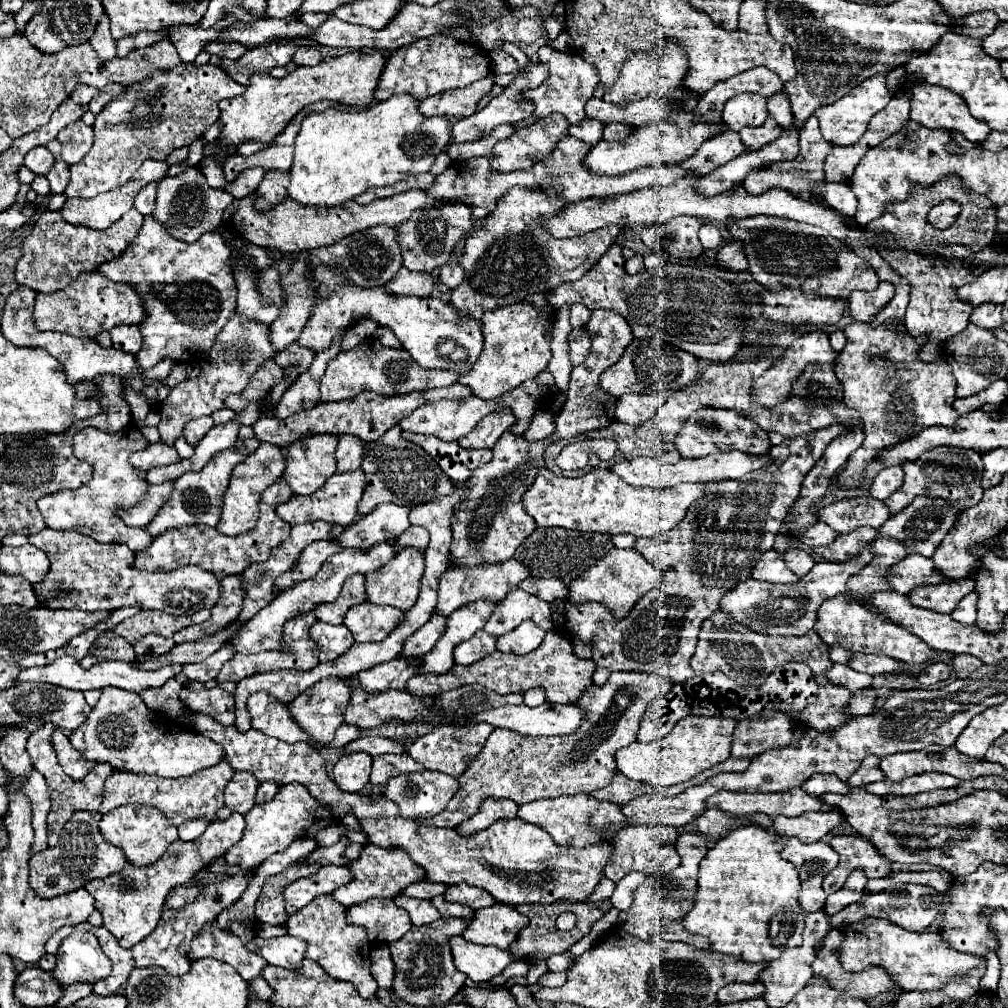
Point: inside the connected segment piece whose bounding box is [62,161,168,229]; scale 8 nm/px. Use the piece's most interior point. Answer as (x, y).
(100, 212)

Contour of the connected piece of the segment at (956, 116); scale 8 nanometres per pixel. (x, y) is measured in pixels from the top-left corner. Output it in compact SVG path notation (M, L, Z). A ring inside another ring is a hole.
M914 83L912 89L910 89L910 99L912 99L910 119L914 119L916 123L920 123L924 127L930 127L930 129L954 129L954 131L962 133L972 143L984 141L992 131L990 125L986 125L986 121L978 121L976 117L970 117L970 111L966 109L966 103L962 101L962 97L958 97L956 93L950 93L948 89L942 89L940 85Z

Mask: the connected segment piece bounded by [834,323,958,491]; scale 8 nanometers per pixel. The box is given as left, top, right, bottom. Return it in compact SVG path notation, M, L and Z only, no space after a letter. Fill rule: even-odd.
M852 323L844 329L846 337L848 337L848 345L842 349L842 357L836 363L836 377L842 381L844 385L844 401L846 405L850 405L852 409L856 409L862 417L864 423L864 441L862 445L848 457L846 467L836 475L836 483L840 489L858 489L864 483L864 473L866 467L878 457L878 453L882 453L882 449L896 445L898 441L908 441L910 437L914 437L914 433L920 433L924 427L932 427L932 425L954 425L958 419L958 413L952 409L952 401L956 399L954 389L956 389L956 381L950 373L950 365L946 365L946 359L936 359L932 363L924 363L918 359L918 351L920 351L920 343L916 343L910 337L890 337L888 341L884 339L884 327L868 327L866 323ZM868 355L880 355L886 357L890 361L894 361L898 365L898 369L884 369L884 367L876 367L872 363L868 363Z

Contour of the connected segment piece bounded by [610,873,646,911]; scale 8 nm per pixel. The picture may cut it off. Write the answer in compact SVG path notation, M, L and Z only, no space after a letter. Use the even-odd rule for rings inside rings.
M630 873L622 881L618 881L616 883L616 889L614 889L612 897L610 897L612 905L616 909L620 909L620 911L626 911L630 907L632 899L634 899L634 889L638 889L638 885L642 881L646 881L646 875L644 873Z

